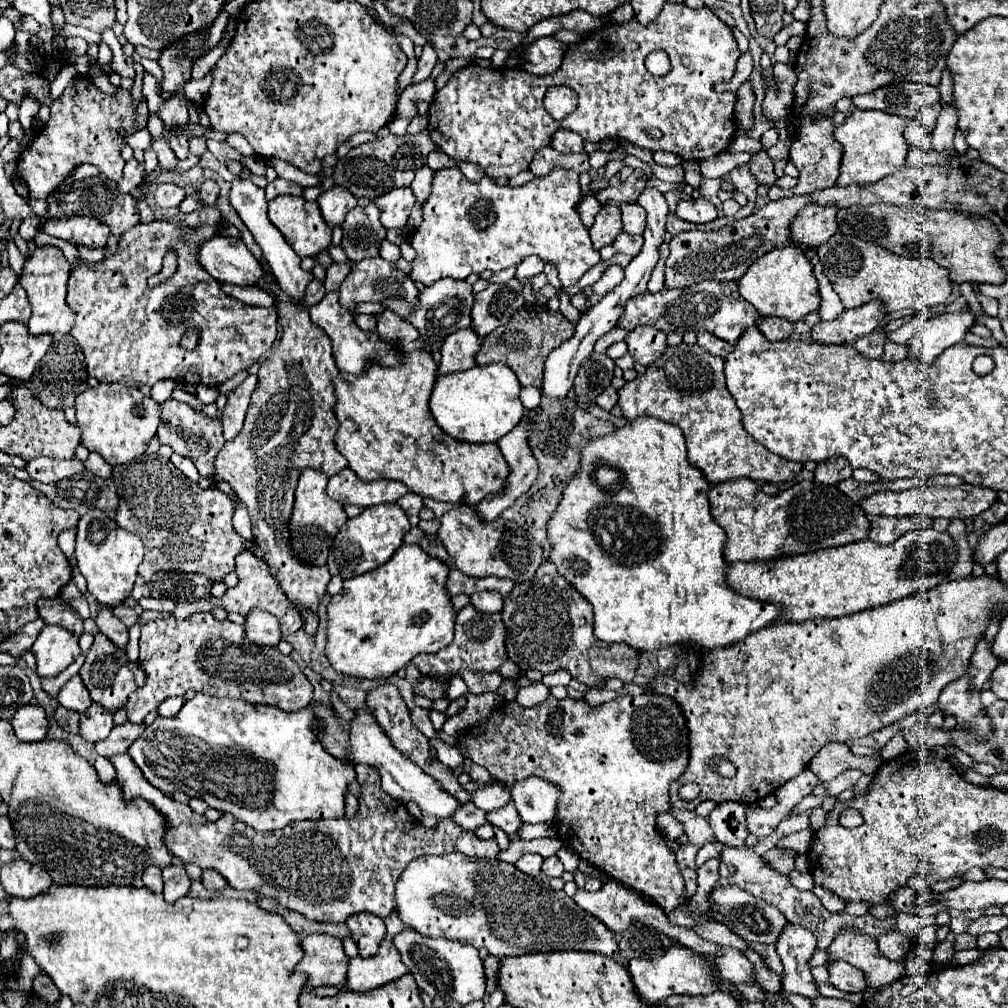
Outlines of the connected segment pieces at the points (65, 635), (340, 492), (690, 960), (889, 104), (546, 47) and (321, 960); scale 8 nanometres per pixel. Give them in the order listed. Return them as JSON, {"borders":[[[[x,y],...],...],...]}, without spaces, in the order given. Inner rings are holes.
{"borders":[[[[48,624],[42,628],[32,652],[36,656],[38,676],[58,676],[80,656],[78,636],[62,626]]],[[[344,468],[342,472],[334,474],[328,480],[326,488],[328,496],[342,506],[356,504],[356,506],[374,506],[374,504],[390,504],[402,498],[408,490],[402,486],[402,482],[362,482],[350,468]]],[[[678,942],[678,946],[672,946],[664,956],[658,960],[646,960],[646,958],[632,958],[624,960],[622,966],[628,970],[634,990],[638,998],[644,1004],[656,1004],[662,1002],[664,998],[672,994],[688,994],[688,996],[700,996],[700,994],[710,994],[716,990],[714,986],[714,976],[710,970],[710,960],[700,956],[698,952],[688,950]]],[[[912,82],[912,84],[888,84],[874,92],[860,94],[852,98],[852,106],[868,108],[868,110],[882,110],[896,116],[912,118],[922,106],[938,104],[940,92],[938,86]]],[[[552,36],[538,38],[532,46],[522,50],[520,66],[526,72],[536,74],[536,76],[554,74],[560,68],[566,52],[568,52],[568,44],[562,44]]],[[[314,934],[306,936],[300,946],[304,956],[300,964],[296,964],[296,970],[308,976],[306,988],[338,986],[340,990],[344,990],[348,956],[342,948],[342,940],[324,934]]]]}

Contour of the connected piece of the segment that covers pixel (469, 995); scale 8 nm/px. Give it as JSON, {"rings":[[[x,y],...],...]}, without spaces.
{"rings":[[[404,928],[402,932],[398,932],[392,942],[398,948],[408,972],[414,976],[418,988],[426,990],[432,998],[440,998],[444,1002],[450,1000],[462,1006],[474,1000],[482,1000],[486,978],[484,978],[482,960],[474,946],[462,944],[456,940],[448,940],[448,938],[422,936],[412,928]]]}

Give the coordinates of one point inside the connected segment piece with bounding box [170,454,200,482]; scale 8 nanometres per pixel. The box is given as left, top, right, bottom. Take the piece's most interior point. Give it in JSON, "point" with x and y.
{"point":[184,465]}

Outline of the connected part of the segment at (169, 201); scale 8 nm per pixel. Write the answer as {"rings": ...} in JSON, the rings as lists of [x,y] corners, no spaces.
{"rings":[[[168,182],[168,184],[158,184],[154,198],[160,208],[176,208],[186,198],[186,192],[180,186]]]}

